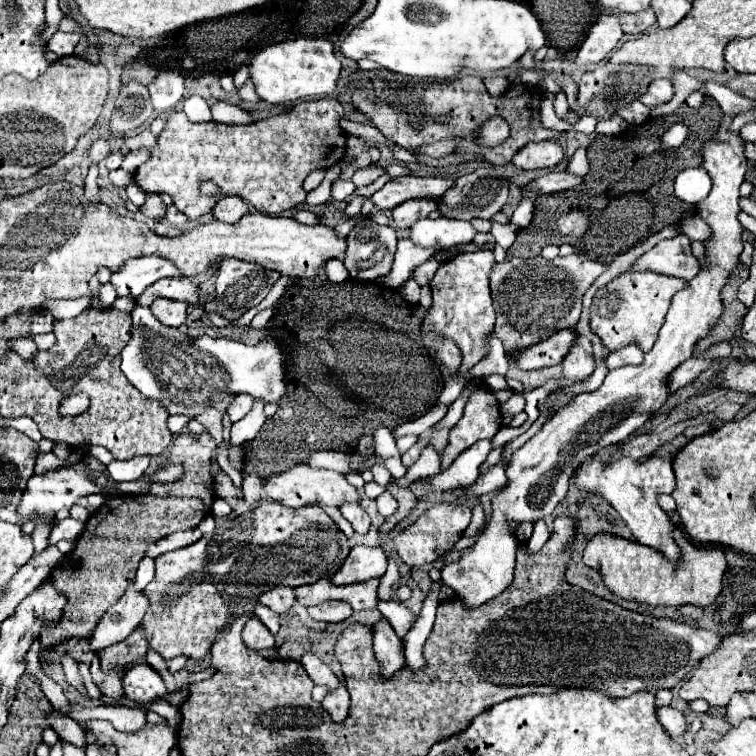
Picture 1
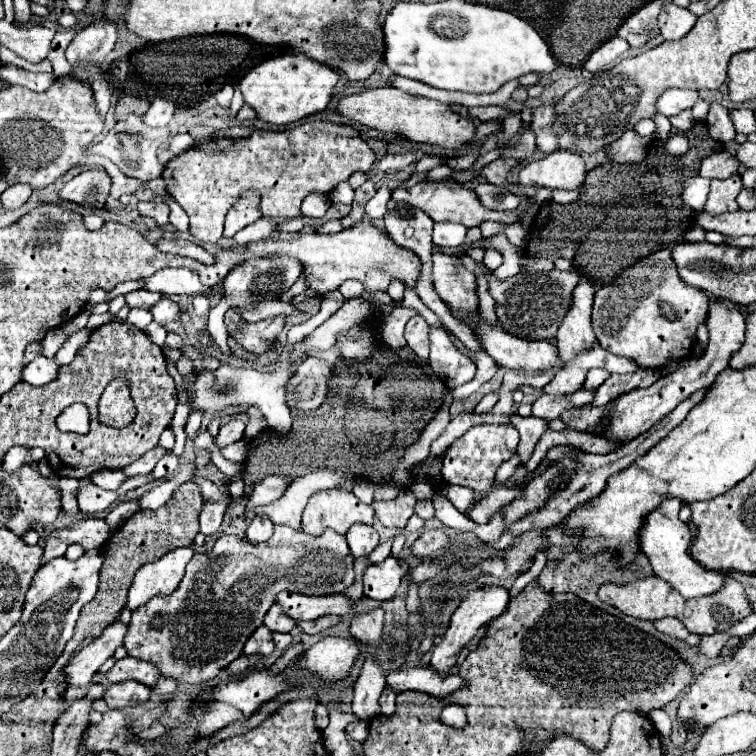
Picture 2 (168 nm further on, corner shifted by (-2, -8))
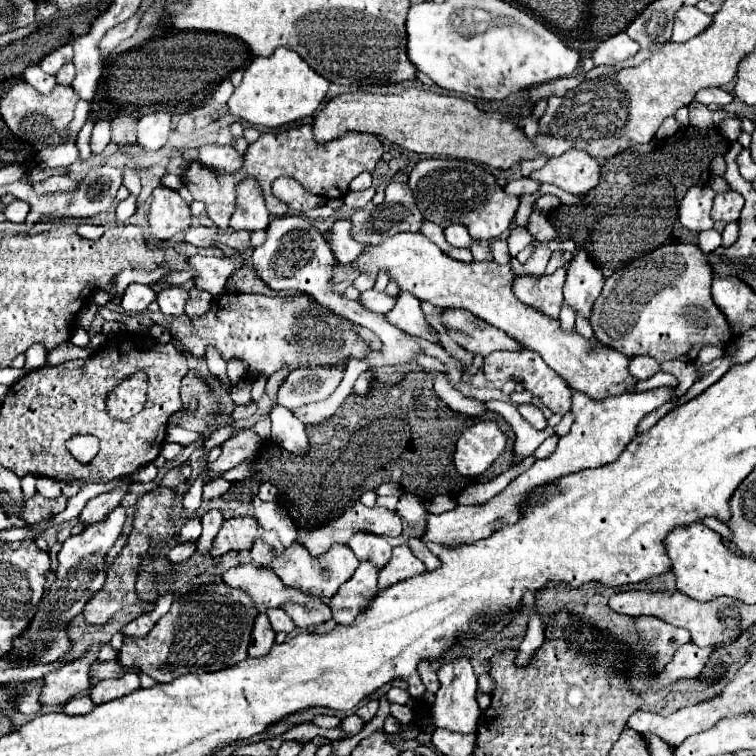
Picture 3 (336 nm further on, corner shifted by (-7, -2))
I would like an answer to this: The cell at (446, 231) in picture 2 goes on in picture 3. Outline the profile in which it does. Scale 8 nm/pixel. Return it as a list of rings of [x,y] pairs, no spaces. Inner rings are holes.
[[[459,224],[447,226],[445,228],[445,238],[451,246],[457,246],[457,248],[469,248],[469,244],[473,242],[473,238],[465,230],[465,226],[459,226]]]

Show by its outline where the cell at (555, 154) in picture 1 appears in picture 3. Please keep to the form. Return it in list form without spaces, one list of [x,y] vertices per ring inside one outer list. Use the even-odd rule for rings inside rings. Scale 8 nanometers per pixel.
[[[569,150],[559,158],[549,158],[547,164],[531,174],[537,182],[549,182],[569,194],[587,194],[599,182],[599,164],[581,150]]]

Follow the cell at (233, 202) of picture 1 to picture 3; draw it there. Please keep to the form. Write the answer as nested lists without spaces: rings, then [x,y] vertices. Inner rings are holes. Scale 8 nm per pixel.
[[[247,178],[237,186],[237,210],[231,216],[233,230],[265,230],[269,226],[269,212],[263,202],[263,192],[257,182]]]

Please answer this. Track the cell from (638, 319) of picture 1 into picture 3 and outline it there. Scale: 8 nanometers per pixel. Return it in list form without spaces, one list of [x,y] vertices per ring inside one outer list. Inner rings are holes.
[[[665,244],[657,250],[643,254],[633,260],[625,268],[617,270],[613,276],[605,280],[603,292],[599,294],[593,314],[589,318],[595,338],[619,350],[625,356],[651,356],[657,362],[665,360],[683,360],[693,362],[703,346],[725,348],[733,342],[733,334],[729,334],[729,322],[725,322],[725,314],[717,310],[711,298],[711,280],[713,270],[705,262],[705,254],[695,244]]]

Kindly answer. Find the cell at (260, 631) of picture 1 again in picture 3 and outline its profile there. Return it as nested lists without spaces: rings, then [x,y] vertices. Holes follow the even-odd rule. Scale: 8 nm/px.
[[[257,614],[255,626],[251,632],[251,642],[249,642],[249,656],[259,658],[259,656],[269,654],[273,644],[275,644],[275,632],[269,624],[267,614]]]

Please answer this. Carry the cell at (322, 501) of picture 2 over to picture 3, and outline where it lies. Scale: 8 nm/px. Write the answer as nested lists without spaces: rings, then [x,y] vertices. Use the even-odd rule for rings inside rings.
[[[355,502],[349,510],[343,512],[343,516],[339,516],[337,520],[329,522],[329,524],[323,524],[323,526],[315,526],[315,528],[305,528],[305,530],[299,530],[299,536],[297,540],[309,550],[311,556],[321,556],[325,554],[331,546],[335,544],[345,544],[349,542],[349,538],[357,532],[369,532],[369,534],[377,534],[377,536],[399,536],[401,532],[401,516],[393,510],[387,510],[387,508],[381,508],[381,506],[373,506],[373,508],[367,508],[363,506],[361,502]]]

